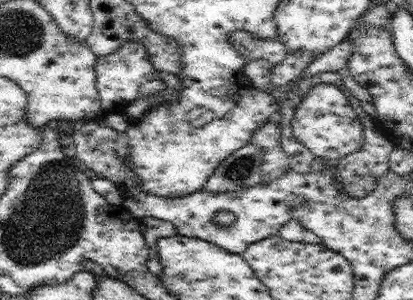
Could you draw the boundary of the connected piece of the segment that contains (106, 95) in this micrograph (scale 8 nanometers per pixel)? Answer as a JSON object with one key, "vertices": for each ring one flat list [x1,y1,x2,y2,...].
{"vertices":[[124,42,114,54,100,56,94,64,96,70,96,90,100,94,100,116,124,114,124,106,132,104,142,96,150,96,166,90,164,80,158,76,158,70,152,66,142,42]]}

